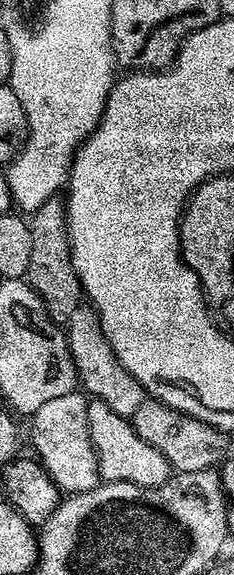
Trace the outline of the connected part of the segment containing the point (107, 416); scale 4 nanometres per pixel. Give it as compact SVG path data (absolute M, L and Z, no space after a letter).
M89 400L87 406L87 422L93 449L97 452L97 461L101 471L102 481L105 482L131 482L140 488L158 488L168 482L171 469L167 458L155 450L133 429L132 419L115 414L111 406L102 400Z

